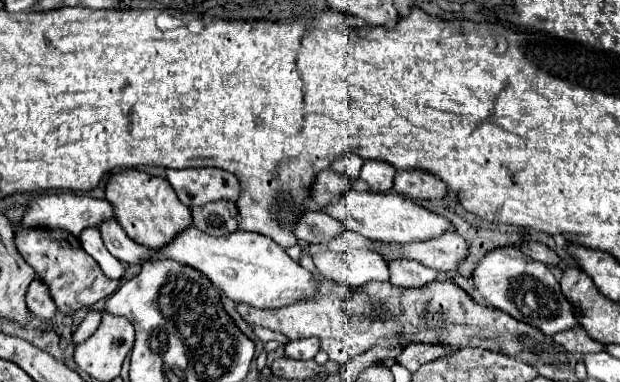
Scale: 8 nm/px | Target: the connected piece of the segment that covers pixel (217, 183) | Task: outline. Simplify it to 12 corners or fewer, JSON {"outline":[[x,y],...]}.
{"outline":[[168,169],[166,179],[188,207],[238,201],[230,171]]}

